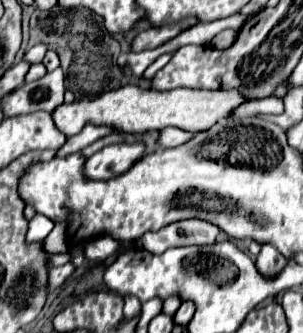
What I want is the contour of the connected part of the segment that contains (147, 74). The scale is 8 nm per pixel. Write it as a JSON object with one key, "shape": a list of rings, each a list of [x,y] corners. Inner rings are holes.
{"shape":[[[174,52],[172,53],[165,53],[161,55],[156,61],[154,61],[144,72],[144,79],[146,81],[150,81],[152,77],[162,68],[164,65],[170,61],[171,56],[173,55]]]}

